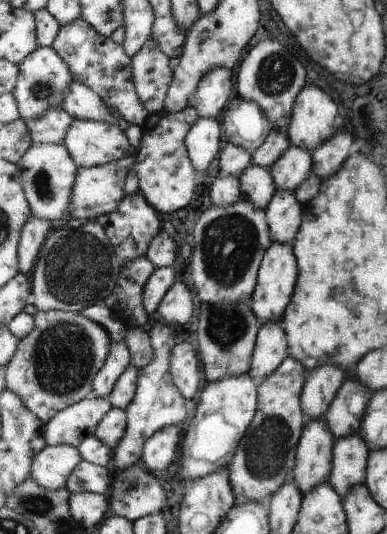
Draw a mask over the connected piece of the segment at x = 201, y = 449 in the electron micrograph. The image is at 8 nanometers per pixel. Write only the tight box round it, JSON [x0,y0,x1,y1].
[182,374,257,490]

